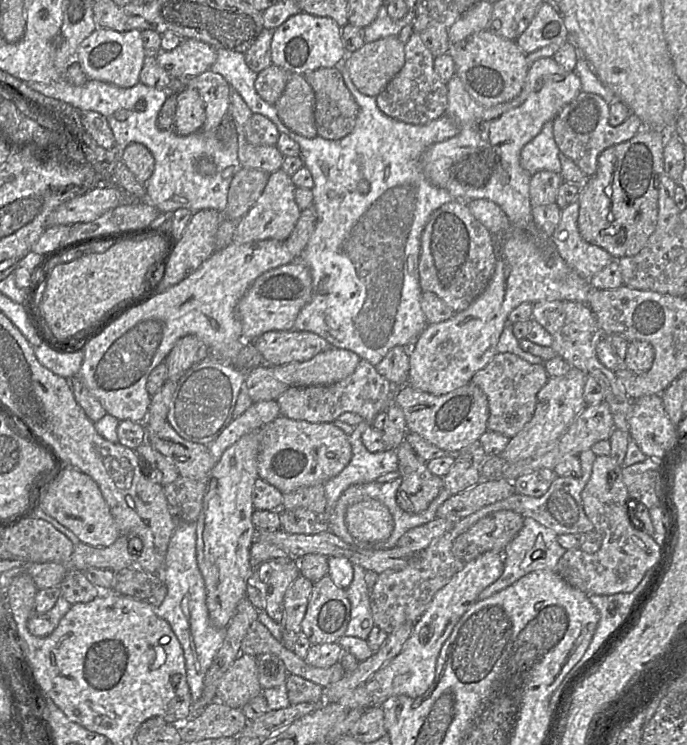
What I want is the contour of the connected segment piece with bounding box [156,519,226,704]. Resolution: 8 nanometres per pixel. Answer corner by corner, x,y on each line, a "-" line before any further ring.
178,519
160,573
160,579
167,588
164,601
156,608
156,614
166,620
183,649
186,664
186,679
191,699
195,704
202,695
205,675
221,647
226,628
212,624
206,605
206,588
196,557
196,521
183,522

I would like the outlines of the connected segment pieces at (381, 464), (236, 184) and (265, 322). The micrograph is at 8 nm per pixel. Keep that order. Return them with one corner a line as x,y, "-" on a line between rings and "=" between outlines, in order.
363,421
355,426
353,432
348,435
352,447
351,461
337,476
327,480
323,484
326,498
326,509
324,513
328,518
329,531
331,515
344,491
352,485
373,482
376,481
376,479
382,474
398,470
398,454
396,449
372,453
365,447
362,441
362,434
368,427
370,427
370,424
371,422
=
242,167
230,184
225,218
240,220
261,196
270,174
261,169
=
294,260
263,273
251,284
236,307
242,324
242,339
252,342
268,331
294,330
296,317
311,297
312,277
302,260

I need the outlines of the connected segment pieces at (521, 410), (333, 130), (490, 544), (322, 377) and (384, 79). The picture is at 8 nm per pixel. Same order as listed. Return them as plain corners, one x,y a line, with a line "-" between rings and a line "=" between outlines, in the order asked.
497,353
470,381
479,387
487,397
488,430
509,438
519,433
533,417
537,393
548,379
549,376
543,364
531,364
512,353
=
340,66
319,68
303,75
315,93
317,134
329,140
339,140
348,135
355,127
359,105
344,82
=
511,510
493,512
459,535
453,542
453,554
469,562
481,554
493,551
504,553
524,524
524,517
=
331,348
305,362
274,366
273,374
289,387
331,385
350,376
360,360
352,351
=
388,36
348,53
343,64
356,88
364,95
376,97
402,69
404,48
405,43
398,36

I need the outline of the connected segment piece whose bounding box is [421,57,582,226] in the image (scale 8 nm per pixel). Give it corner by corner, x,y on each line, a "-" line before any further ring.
553,57
534,61
526,75
521,92
512,100
492,107
477,103
466,91
455,73
447,82
448,106
446,115
459,127
459,132
444,141
434,143
422,155
421,167
426,178
435,186
449,191
455,199
469,201
485,198
497,203
505,212
511,225
527,226
533,220
529,186
532,175
520,164
520,153
525,144
541,131
543,125
554,117
581,92
581,81
575,71
565,71

